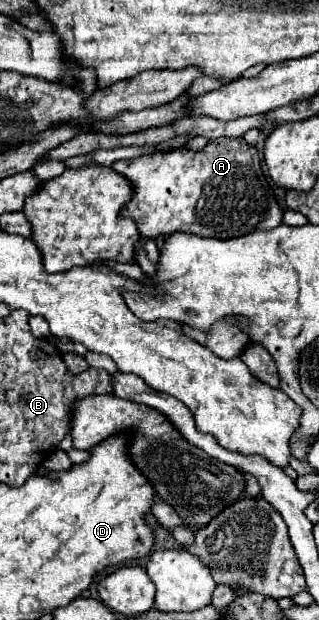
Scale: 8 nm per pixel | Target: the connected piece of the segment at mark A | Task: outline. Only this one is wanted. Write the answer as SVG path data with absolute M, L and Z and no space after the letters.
M216 139L202 151L176 149L130 161L116 161L112 169L134 185L134 197L122 207L122 215L134 219L142 237L170 235L174 231L200 237L240 237L282 223L282 209L264 179L256 147L240 139Z

